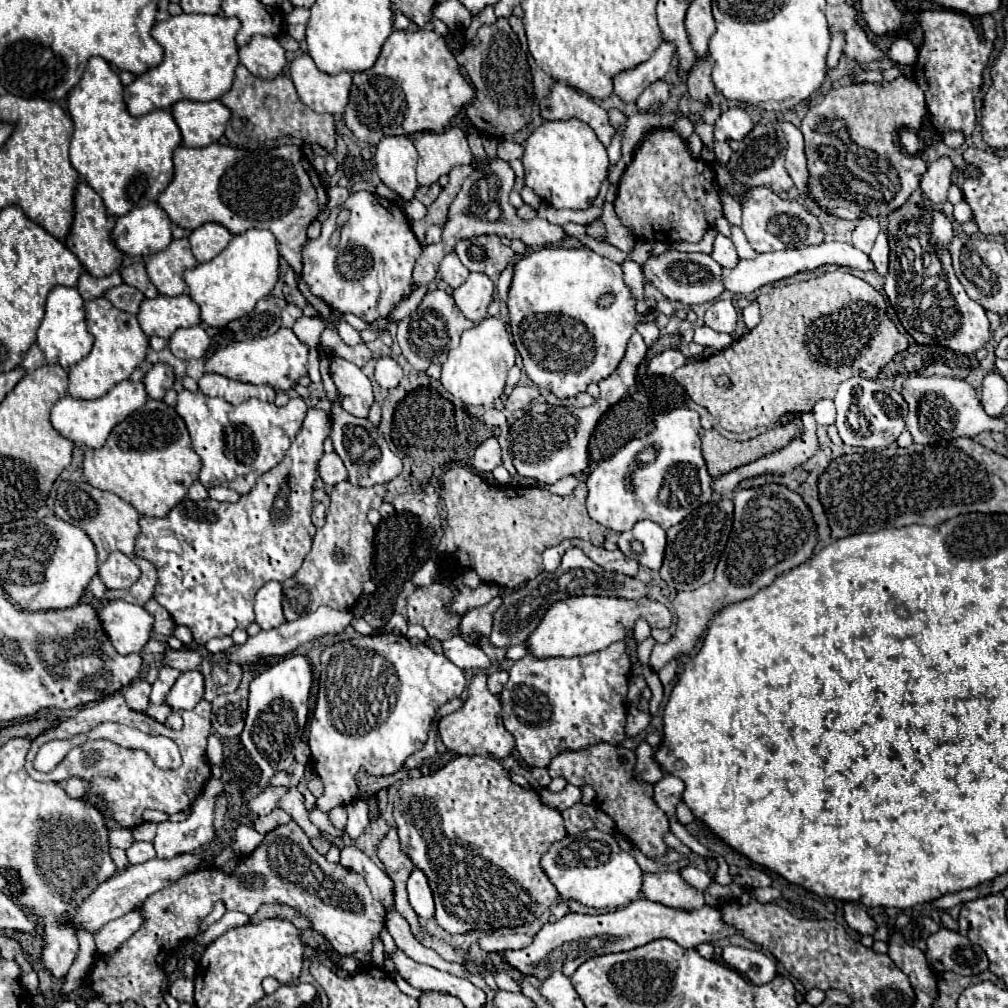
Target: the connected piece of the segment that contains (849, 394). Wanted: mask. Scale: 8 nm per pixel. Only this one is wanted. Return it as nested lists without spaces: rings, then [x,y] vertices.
[[[859,376],[841,382],[835,394],[835,406],[837,406],[835,424],[837,424],[841,440],[847,446],[861,446],[867,450],[887,448],[899,438],[901,432],[905,432],[907,402],[905,398],[901,398],[901,392],[881,382],[873,382],[873,380],[859,378]]]

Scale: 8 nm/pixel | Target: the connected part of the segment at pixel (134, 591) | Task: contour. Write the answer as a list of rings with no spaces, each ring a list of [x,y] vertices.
[[[133,556],[133,560],[135,560],[137,566],[141,566],[141,578],[129,590],[123,590],[123,592],[119,590],[113,596],[143,606],[153,596],[153,590],[155,590],[155,584],[157,584],[157,568],[143,558]]]

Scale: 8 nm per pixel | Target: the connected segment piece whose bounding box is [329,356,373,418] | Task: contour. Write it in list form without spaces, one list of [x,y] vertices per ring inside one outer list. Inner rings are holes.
[[[333,356],[329,366],[331,378],[341,392],[341,402],[353,402],[353,416],[367,418],[373,404],[373,390],[369,378],[351,362]]]

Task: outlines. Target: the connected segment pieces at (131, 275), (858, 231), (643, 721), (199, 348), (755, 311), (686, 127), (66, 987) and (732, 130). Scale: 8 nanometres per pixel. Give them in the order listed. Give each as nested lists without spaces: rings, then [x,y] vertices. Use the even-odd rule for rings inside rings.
[[[141,262],[121,268],[121,270],[119,270],[119,274],[121,274],[121,278],[123,278],[123,282],[125,282],[125,284],[135,286],[135,288],[137,288],[137,290],[141,290],[147,298],[155,298],[155,296],[159,294],[159,292],[157,292],[157,288],[155,288],[155,286],[151,284],[151,280],[147,278],[145,266],[143,266]]]
[[[863,216],[863,218],[859,220],[859,226],[853,230],[853,246],[869,254],[869,250],[873,248],[875,238],[877,238],[877,234],[879,234],[879,230],[881,230],[881,228],[879,228],[879,222],[877,222],[875,218]]]
[[[629,710],[627,712],[627,724],[625,724],[625,734],[627,736],[637,736],[647,724],[649,724],[649,720],[651,720],[651,716],[649,714],[645,714],[645,712],[641,712],[641,710]]]
[[[201,326],[181,328],[169,340],[171,352],[181,360],[203,358],[207,348],[209,348],[209,344],[211,344],[211,338],[207,336],[207,332]]]
[[[751,302],[745,310],[743,310],[743,320],[747,324],[747,328],[753,328],[759,324],[759,306],[757,302]]]
[[[686,117],[677,119],[673,129],[679,132],[683,140],[686,140],[694,132],[693,124]]]
[[[81,930],[77,934],[77,940],[79,940],[79,954],[69,970],[69,974],[65,976],[65,982],[61,984],[59,988],[59,994],[57,998],[65,998],[67,994],[71,994],[75,988],[79,988],[81,980],[85,978],[85,974],[93,968],[93,962],[97,958],[97,948],[95,948],[95,940],[89,932]]]
[[[729,108],[715,122],[715,140],[743,140],[745,134],[749,134],[749,130],[753,130],[751,116],[743,108]]]

